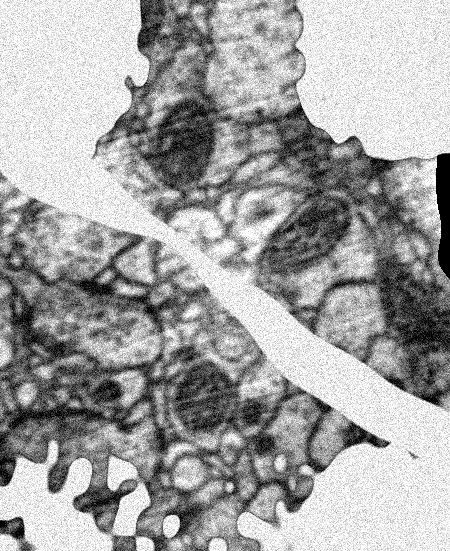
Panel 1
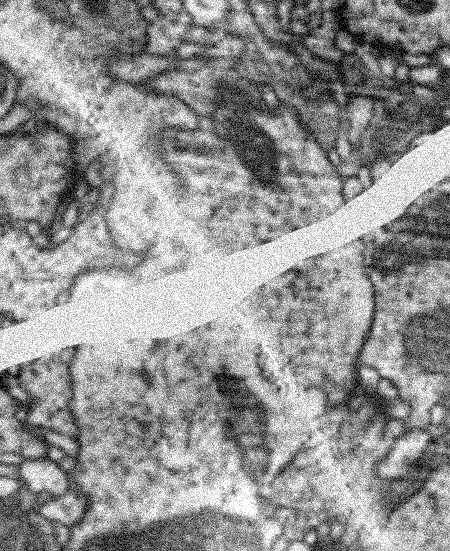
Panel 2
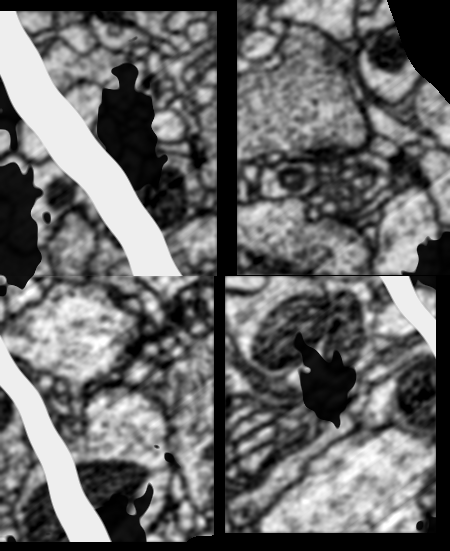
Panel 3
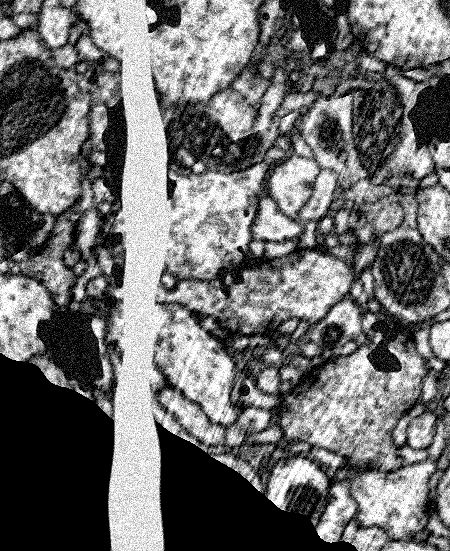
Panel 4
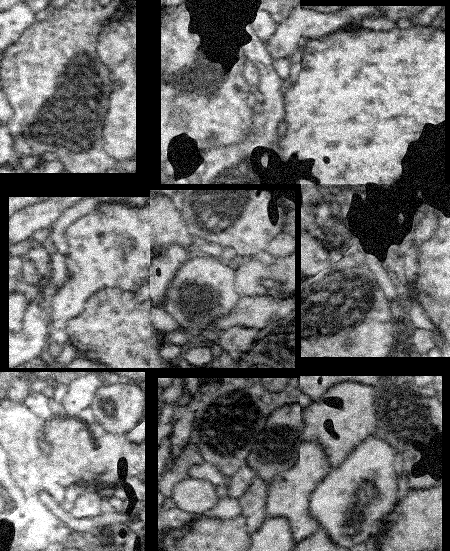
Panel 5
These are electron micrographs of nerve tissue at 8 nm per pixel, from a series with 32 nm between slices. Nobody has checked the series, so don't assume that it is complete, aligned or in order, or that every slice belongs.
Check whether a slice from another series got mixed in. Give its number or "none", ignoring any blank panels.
2

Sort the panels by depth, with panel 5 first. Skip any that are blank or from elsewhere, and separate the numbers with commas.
5, 1, 4, 3

